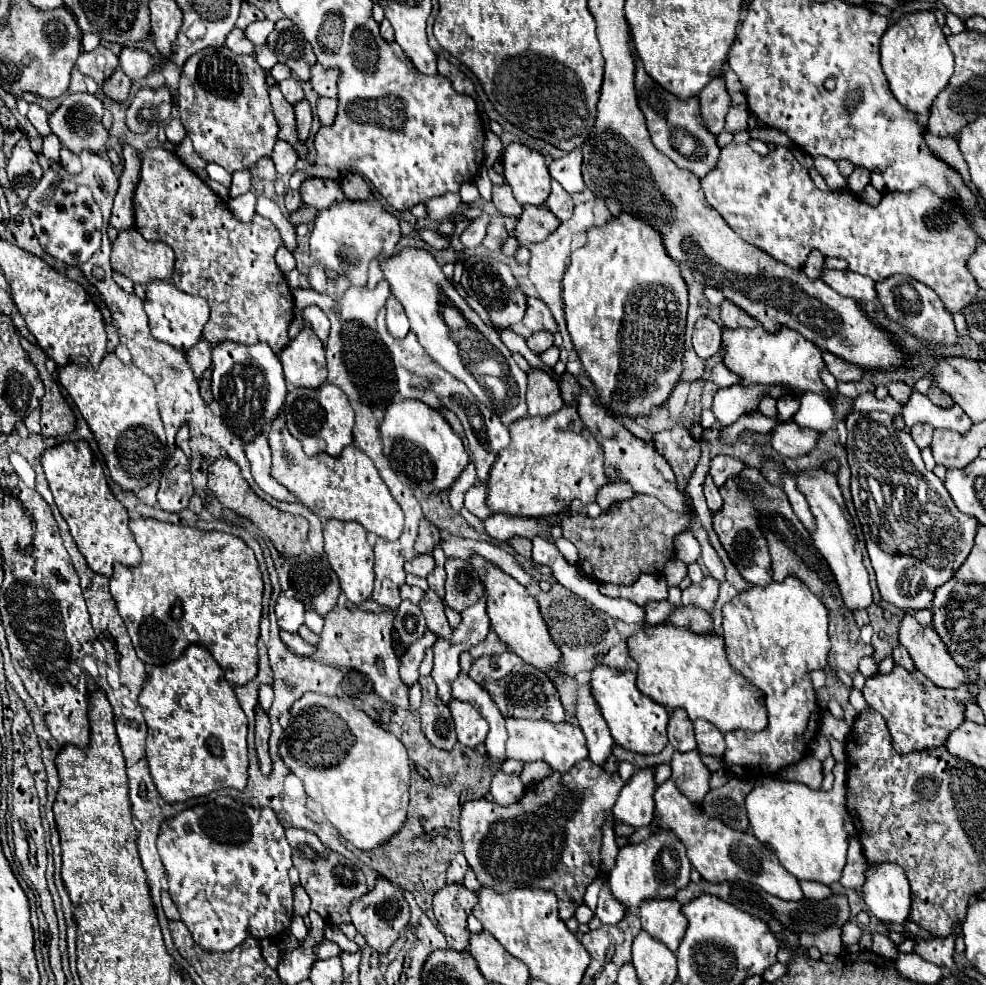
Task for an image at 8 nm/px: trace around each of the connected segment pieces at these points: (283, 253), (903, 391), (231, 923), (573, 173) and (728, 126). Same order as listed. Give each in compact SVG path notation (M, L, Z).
M281 246L281 248L277 250L275 262L277 262L277 266L279 266L279 270L281 270L283 274L287 274L287 272L291 272L291 270L295 268L295 258L293 258L293 254L291 254L285 246Z
M889 382L889 394L897 400L897 402L907 402L907 398L909 398L909 386L905 384L905 382Z
M221 796L221 798L205 802L205 804L197 804L193 808L187 808L183 812L163 820L163 826L161 826L159 836L157 836L157 850L159 850L159 856L161 856L163 866L167 870L171 900L175 902L183 924L191 930L193 940L201 948L205 948L209 952L229 952L237 944L241 944L245 938L255 938L255 940L275 938L275 936L279 936L279 934L289 930L293 914L295 914L293 912L293 886L291 886L291 880L289 880L289 874L287 874L289 868L293 866L293 862L291 862L291 846L289 846L289 842L285 838L283 824L279 822L277 814L271 808L253 808L253 806L247 806L247 804L243 804L239 800L233 800L233 798L227 798L227 796Z
M581 148L571 150L569 154L565 154L559 160L553 160L549 166L549 174L569 192L581 192L585 188L583 178L581 178L581 164L583 164L583 154Z
M741 106L741 108L731 108L727 118L725 118L725 130L731 132L731 134L737 134L737 132L745 132L747 130L747 108Z

